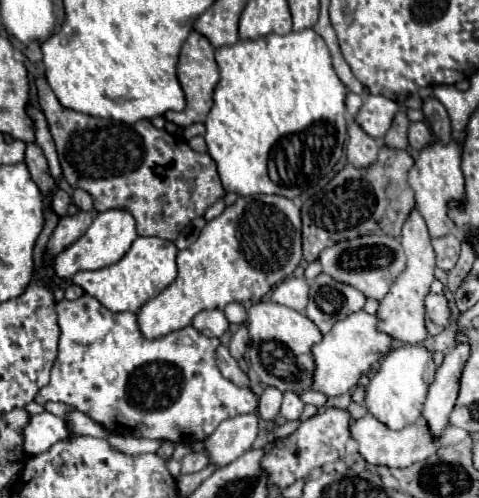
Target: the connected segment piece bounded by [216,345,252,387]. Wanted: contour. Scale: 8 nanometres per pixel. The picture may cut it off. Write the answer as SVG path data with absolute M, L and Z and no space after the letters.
M224 345L218 347L218 357L216 357L216 361L218 361L220 373L222 373L226 379L230 379L234 385L238 385L238 387L252 387L252 381L250 381L248 375L240 369L238 361L230 355L228 347L224 347Z

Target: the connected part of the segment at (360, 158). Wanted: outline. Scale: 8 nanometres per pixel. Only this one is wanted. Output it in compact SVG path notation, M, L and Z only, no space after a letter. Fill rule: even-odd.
M348 121L348 147L346 147L346 155L348 161L352 165L358 167L366 167L372 165L378 157L378 141L374 137L370 137L356 121Z

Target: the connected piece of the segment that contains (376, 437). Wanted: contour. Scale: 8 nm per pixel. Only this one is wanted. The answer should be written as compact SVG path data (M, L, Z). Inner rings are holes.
M366 415L362 419L352 421L350 425L354 439L358 441L358 451L360 455L374 465L386 465L386 467L410 467L416 461L424 461L426 457L434 455L438 451L438 447L442 445L442 437L434 437L430 435L428 423L424 419L418 419L414 425L408 425L406 429L400 431L392 431L390 427L382 425L376 417Z

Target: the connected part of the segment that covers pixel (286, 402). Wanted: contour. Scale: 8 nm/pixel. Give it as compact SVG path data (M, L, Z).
M284 393L282 407L280 407L280 415L282 415L284 419L288 419L288 421L298 419L300 413L302 413L302 409L304 409L304 403L300 401L298 395L294 395L294 393Z

